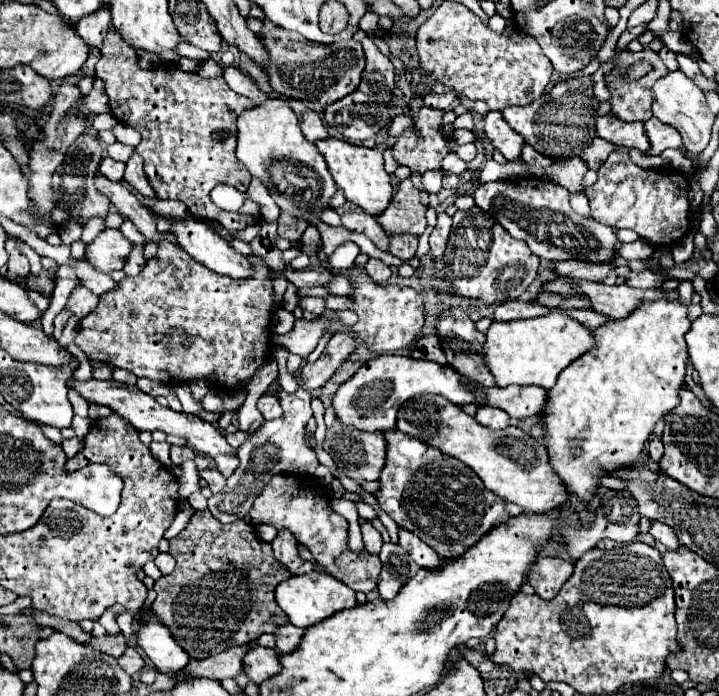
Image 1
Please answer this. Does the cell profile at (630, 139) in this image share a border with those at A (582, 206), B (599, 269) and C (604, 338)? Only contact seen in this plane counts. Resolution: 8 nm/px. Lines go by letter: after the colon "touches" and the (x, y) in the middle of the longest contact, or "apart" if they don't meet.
A: apart
B: apart
C: apart

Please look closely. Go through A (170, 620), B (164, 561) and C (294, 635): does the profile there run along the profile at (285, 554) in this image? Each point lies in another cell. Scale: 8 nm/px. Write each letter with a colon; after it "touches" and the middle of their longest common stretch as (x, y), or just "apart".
A: touches (277, 561)
B: apart
C: apart

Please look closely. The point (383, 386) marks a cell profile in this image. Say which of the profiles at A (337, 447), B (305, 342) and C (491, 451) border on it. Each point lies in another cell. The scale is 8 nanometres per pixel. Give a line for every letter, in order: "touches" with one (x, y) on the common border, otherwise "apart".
A: touches (358, 427)
B: apart
C: touches (424, 395)

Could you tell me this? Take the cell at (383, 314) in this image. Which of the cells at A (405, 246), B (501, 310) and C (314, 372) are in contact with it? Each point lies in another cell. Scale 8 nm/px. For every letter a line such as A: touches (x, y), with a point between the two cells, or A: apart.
A: apart
B: apart
C: touches (355, 336)

